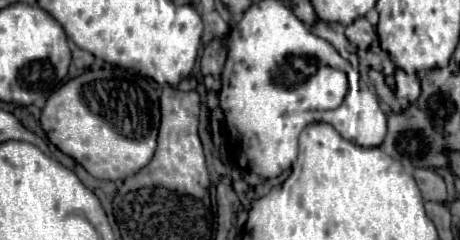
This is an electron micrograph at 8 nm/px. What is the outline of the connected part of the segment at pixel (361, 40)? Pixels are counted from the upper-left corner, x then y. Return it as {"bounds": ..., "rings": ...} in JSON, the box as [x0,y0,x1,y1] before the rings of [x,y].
{"bounds":[344,18,376,50],"rings":[[[358,18],[350,26],[346,26],[344,36],[358,50],[366,50],[374,42],[374,38],[376,38],[376,30],[374,30],[374,26],[366,18]]]}

